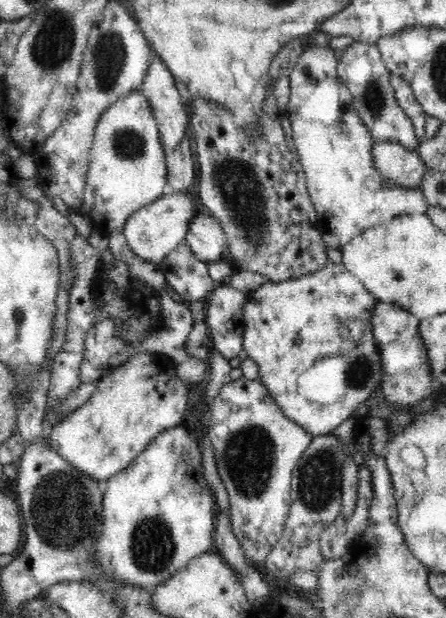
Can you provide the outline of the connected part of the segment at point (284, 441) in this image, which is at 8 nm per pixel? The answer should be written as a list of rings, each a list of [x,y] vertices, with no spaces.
[[[244,376],[231,380],[220,389],[210,414],[206,428],[207,436],[214,447],[217,470],[228,493],[230,526],[242,545],[242,552],[248,562],[255,566],[257,562],[265,561],[270,549],[282,536],[293,501],[291,497],[293,470],[314,436],[282,413],[274,397],[270,397],[270,391],[262,386],[262,381],[250,380]]]

